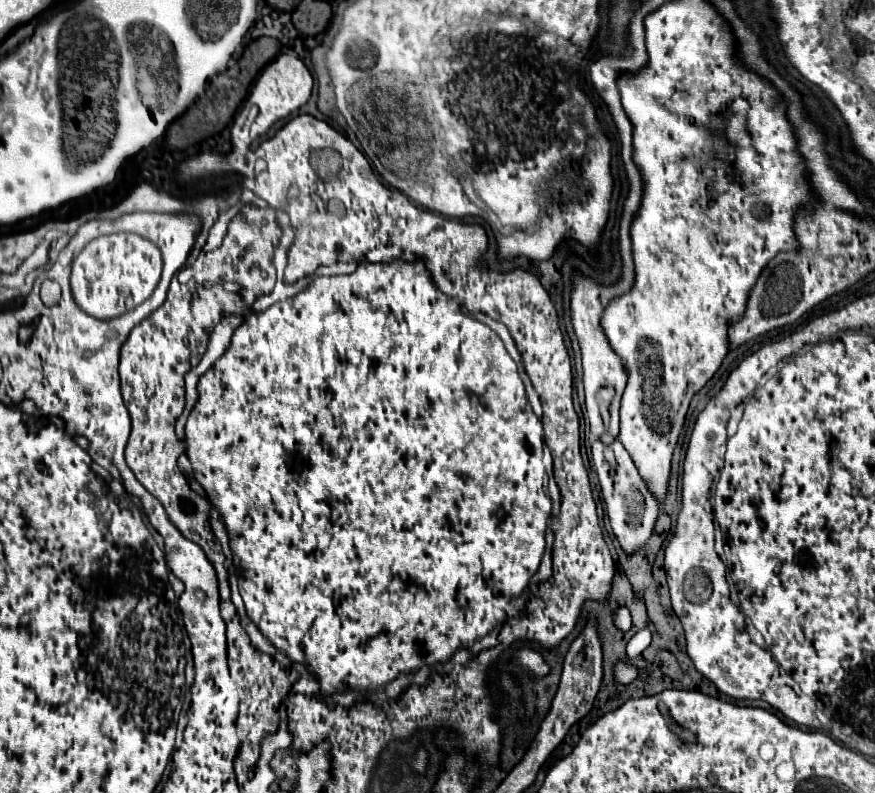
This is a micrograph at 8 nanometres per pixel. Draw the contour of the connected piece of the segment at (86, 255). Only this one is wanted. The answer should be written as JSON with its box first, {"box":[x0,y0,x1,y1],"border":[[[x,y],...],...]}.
{"box":[72,232,162,318],"border":[[[116,232],[98,236],[96,240],[88,242],[84,250],[76,256],[72,264],[72,294],[78,306],[94,318],[116,318],[138,304],[142,304],[154,292],[162,272],[162,252],[154,242],[130,234],[130,232]]]}

